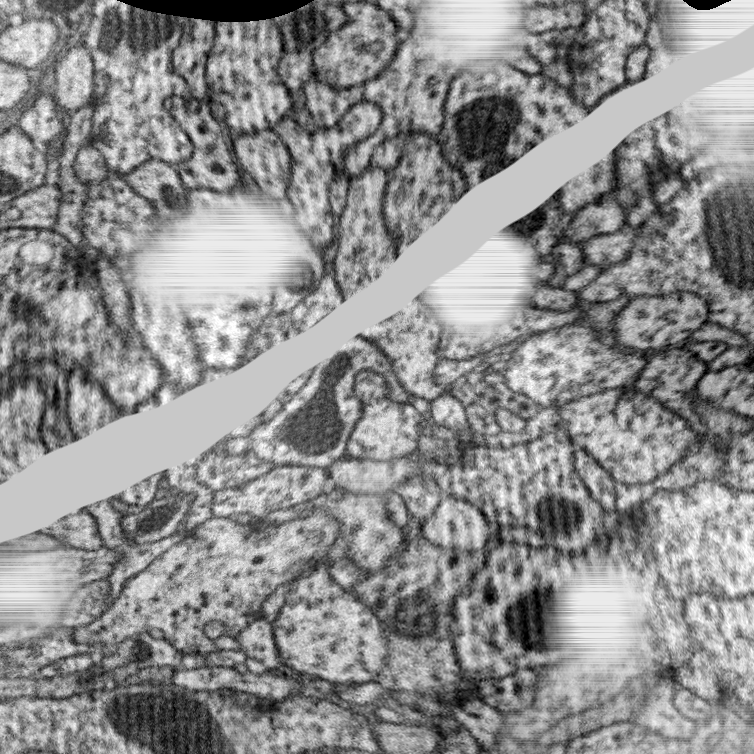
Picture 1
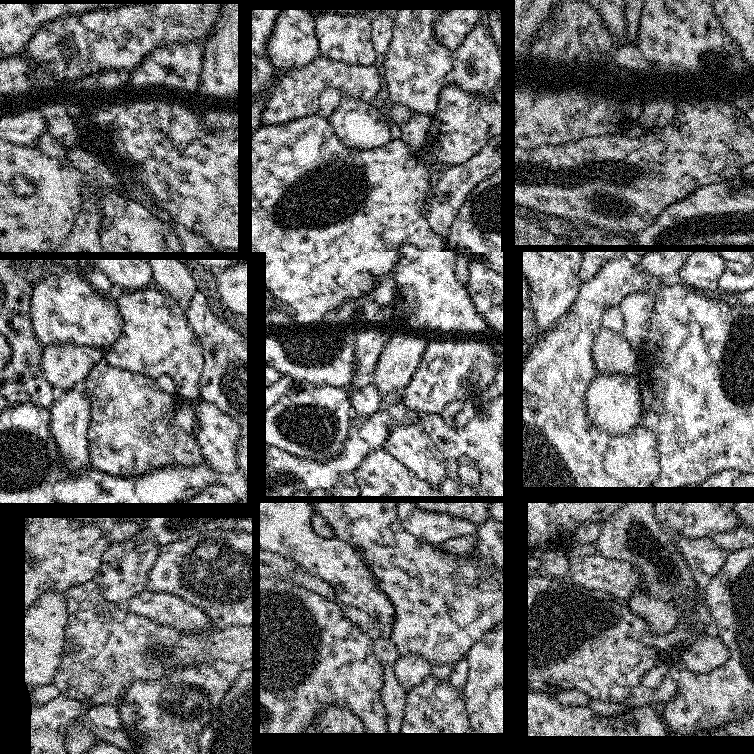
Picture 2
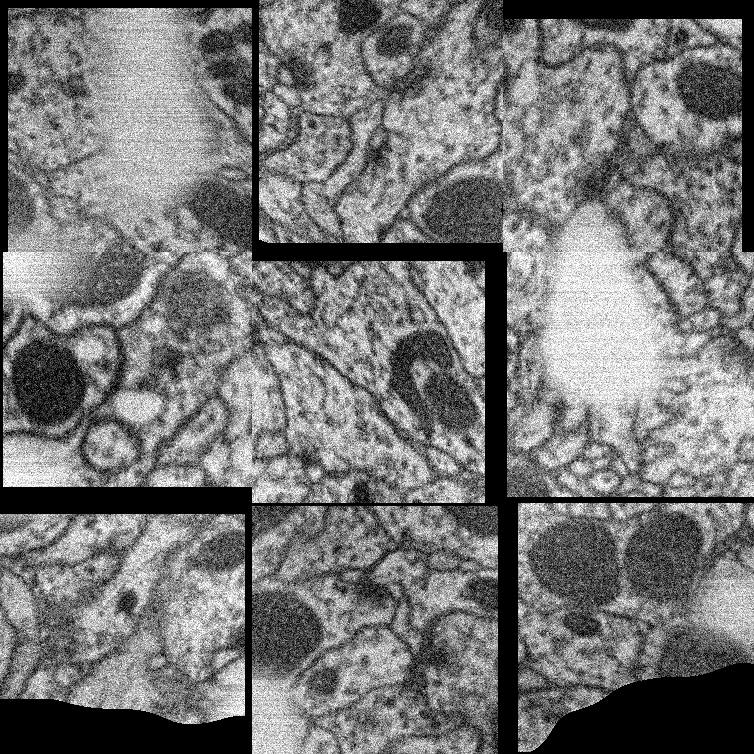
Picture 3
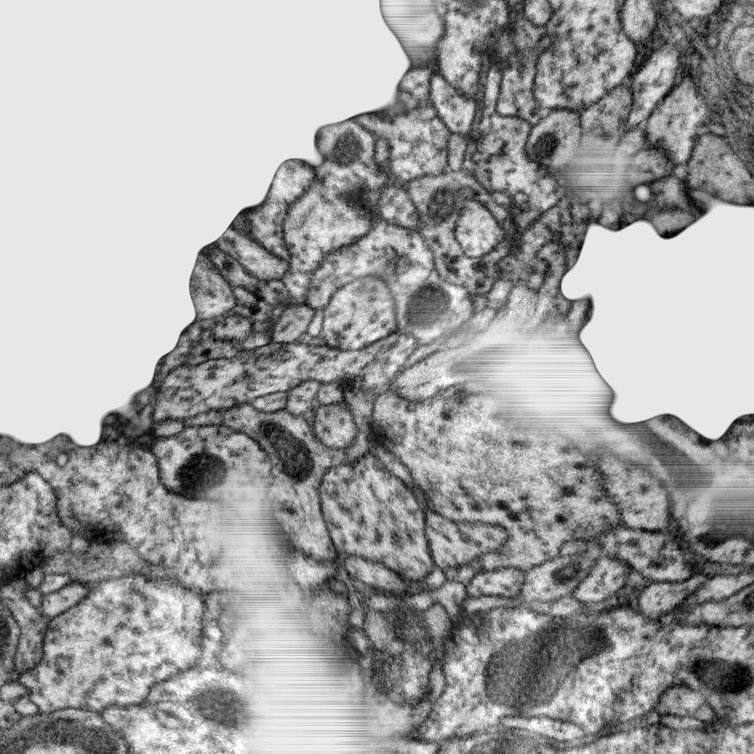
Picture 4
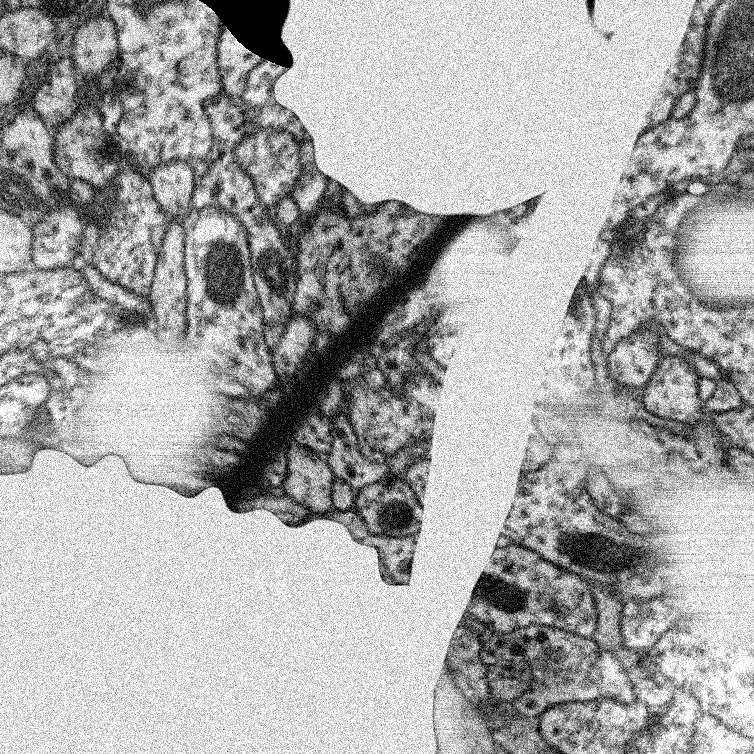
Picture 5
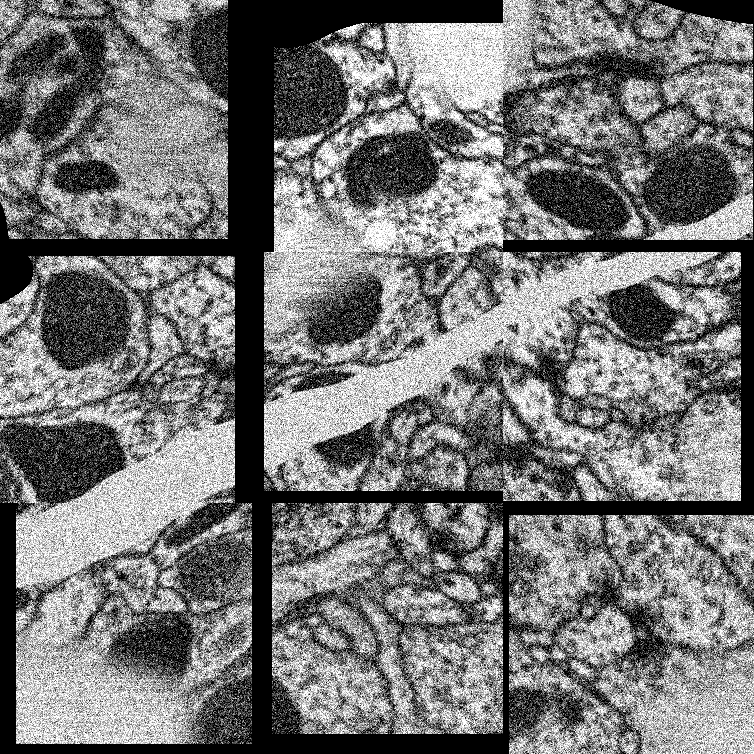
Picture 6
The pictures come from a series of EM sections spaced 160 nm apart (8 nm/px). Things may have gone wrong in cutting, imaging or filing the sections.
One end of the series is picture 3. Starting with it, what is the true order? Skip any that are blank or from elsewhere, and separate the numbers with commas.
3, 6, 2, 5, 1, 4

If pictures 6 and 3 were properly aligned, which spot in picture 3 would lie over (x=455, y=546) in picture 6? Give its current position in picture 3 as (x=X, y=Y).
(x=599, y=443)

